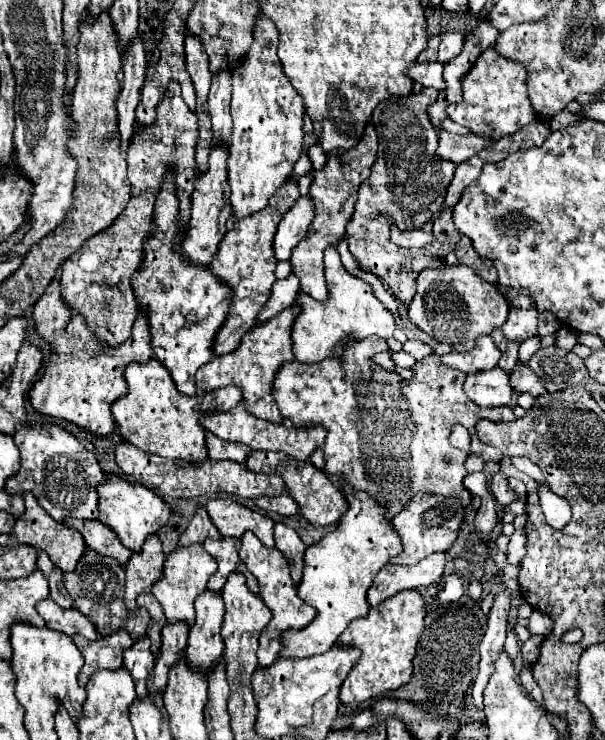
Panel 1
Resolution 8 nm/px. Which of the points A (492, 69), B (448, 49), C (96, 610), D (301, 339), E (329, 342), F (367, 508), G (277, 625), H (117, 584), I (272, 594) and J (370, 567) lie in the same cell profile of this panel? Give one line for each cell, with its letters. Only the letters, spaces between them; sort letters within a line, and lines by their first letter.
A
B
C H
D E
F J
G I

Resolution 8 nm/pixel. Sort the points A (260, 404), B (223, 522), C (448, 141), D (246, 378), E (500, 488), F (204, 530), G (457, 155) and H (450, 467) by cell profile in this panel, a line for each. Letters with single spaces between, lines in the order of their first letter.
A D
B
C G
E
F
H

